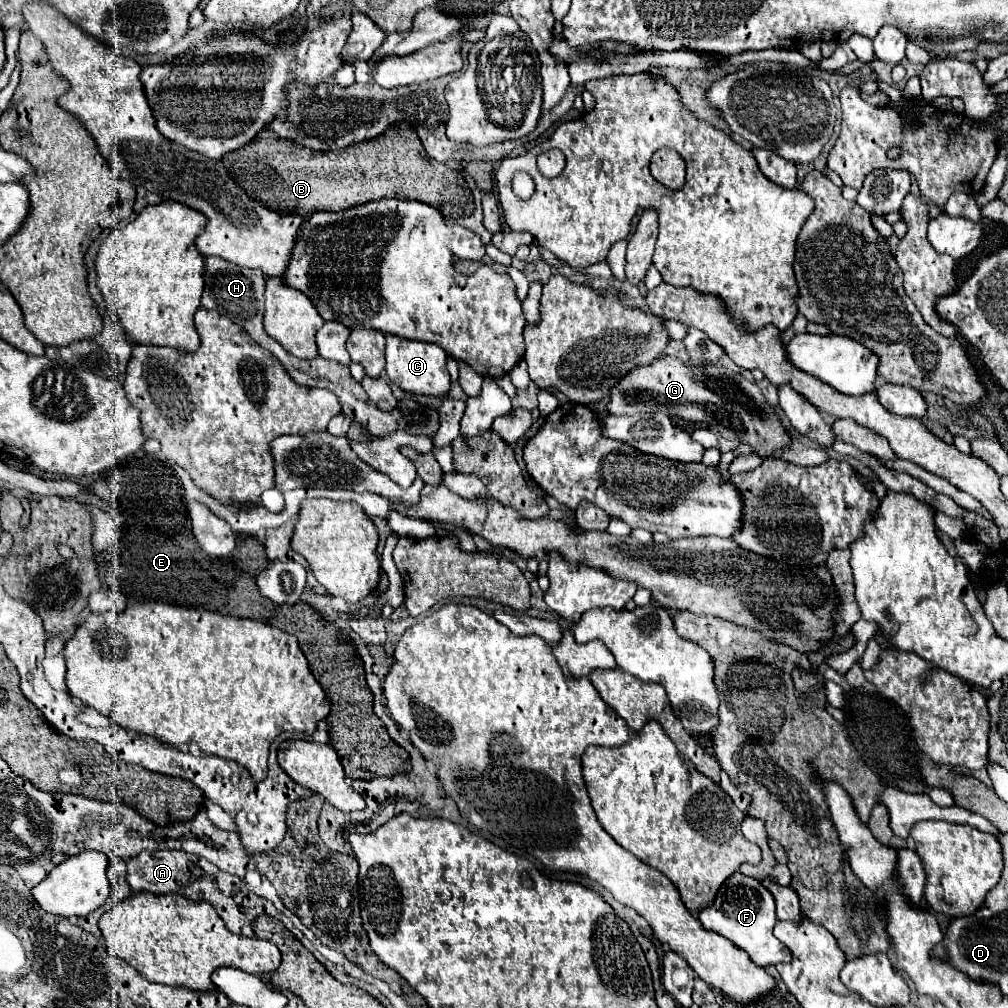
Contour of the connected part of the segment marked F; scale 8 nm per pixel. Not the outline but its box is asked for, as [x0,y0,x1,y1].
[699,872,791,966]

